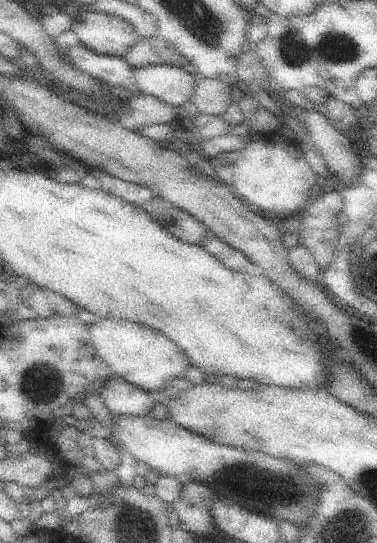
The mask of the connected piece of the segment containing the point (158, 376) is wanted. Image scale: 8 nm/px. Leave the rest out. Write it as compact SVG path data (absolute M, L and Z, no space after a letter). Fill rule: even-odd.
M101 317L87 327L89 341L97 357L108 365L112 374L151 395L156 396L167 389L173 380L184 377L190 367L190 361L188 357L184 357L184 351L176 343L168 341L168 337L164 337L160 331L148 325Z

